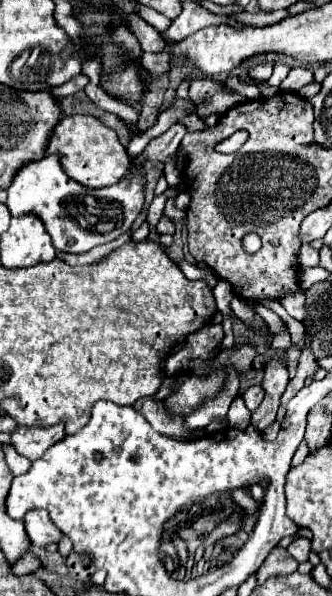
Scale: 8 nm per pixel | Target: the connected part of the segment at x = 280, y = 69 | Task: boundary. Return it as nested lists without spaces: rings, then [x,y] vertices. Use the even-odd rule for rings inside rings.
[[[276,63],[274,65],[274,72],[272,77],[270,77],[267,81],[257,81],[255,80],[255,84],[263,84],[270,87],[279,88],[285,77],[287,77],[291,68],[283,63]]]

